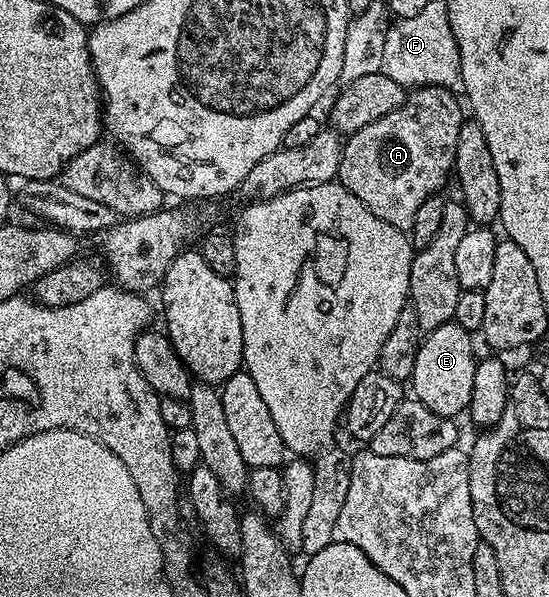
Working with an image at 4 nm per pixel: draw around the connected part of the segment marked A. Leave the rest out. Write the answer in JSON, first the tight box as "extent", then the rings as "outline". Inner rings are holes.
{"extent":[337,87,463,233],"outline":[[[418,87],[410,90],[406,94],[405,104],[399,109],[395,109],[375,121],[371,121],[371,125],[363,125],[363,129],[359,129],[354,135],[348,136],[344,140],[339,169],[337,170],[337,179],[348,191],[355,193],[355,197],[359,197],[359,201],[363,201],[363,205],[367,205],[367,209],[371,209],[371,213],[375,213],[375,217],[383,217],[383,221],[387,221],[387,225],[395,225],[406,233],[412,232],[413,222],[415,221],[415,209],[419,209],[419,205],[423,205],[423,201],[427,201],[427,197],[438,194],[442,190],[440,187],[448,179],[450,182],[451,176],[453,175],[453,162],[455,161],[455,145],[459,141],[459,129],[463,122],[461,107],[457,104],[457,98],[458,96],[454,92],[443,89],[442,87]]]}

